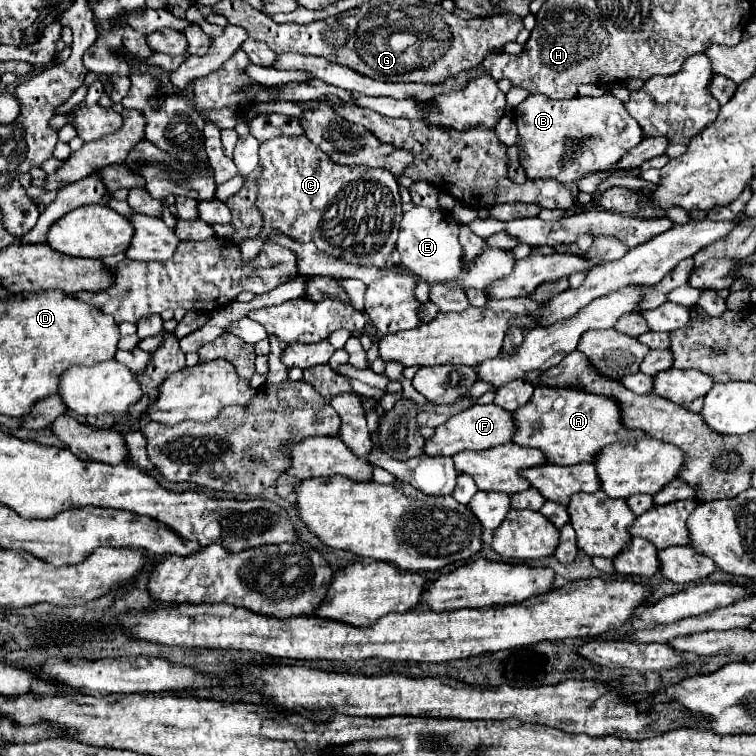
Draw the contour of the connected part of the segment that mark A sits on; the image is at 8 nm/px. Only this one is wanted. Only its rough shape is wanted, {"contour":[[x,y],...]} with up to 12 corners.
{"contour":[[535,387],[515,409],[513,443],[551,465],[593,461],[643,433],[619,405],[579,389]]}

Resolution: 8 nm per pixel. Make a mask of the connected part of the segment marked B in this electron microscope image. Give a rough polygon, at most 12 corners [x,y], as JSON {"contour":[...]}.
{"contour":[[529,95],[527,179],[607,171],[643,139],[611,95]]}

